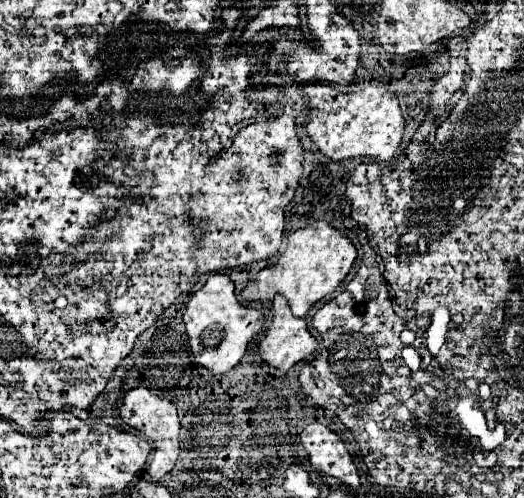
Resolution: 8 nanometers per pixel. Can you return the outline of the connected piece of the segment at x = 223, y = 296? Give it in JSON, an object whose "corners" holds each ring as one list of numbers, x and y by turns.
{"corners":[[212,274,208,276,206,284,190,296,190,302,184,310,184,324,194,360,212,374,226,374,240,362,248,342,262,330,264,314,260,310,246,308,236,300,234,282,230,276]]}

